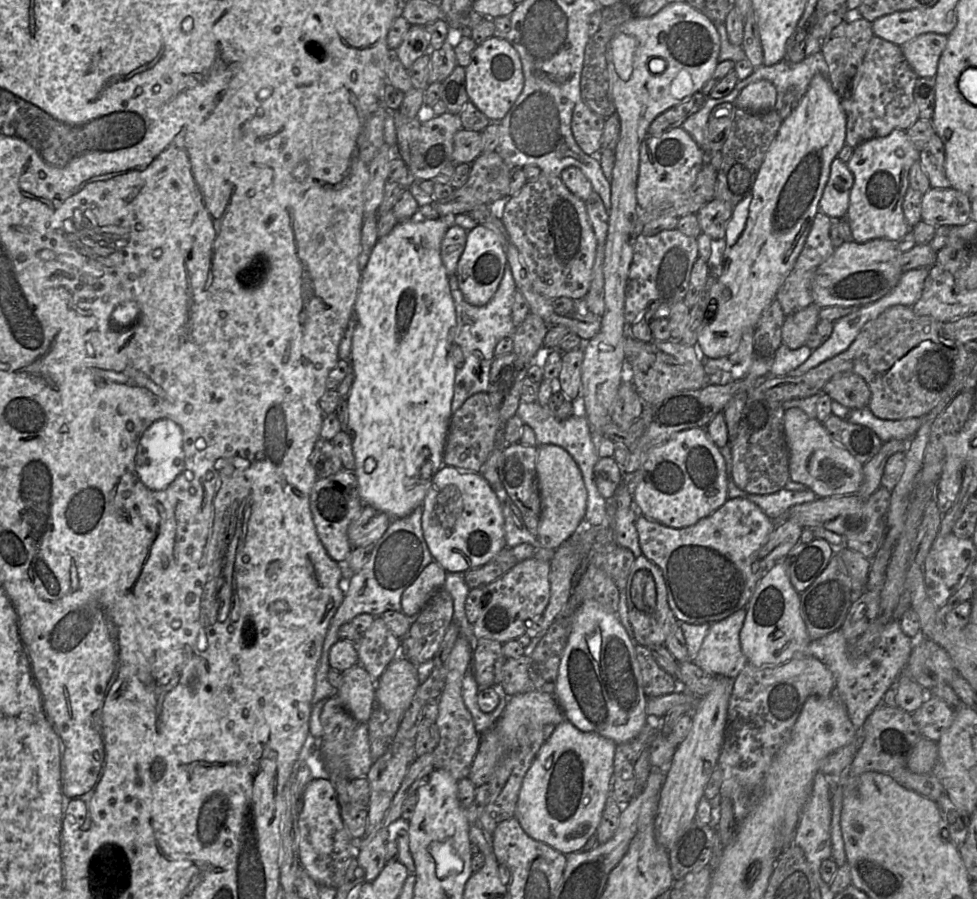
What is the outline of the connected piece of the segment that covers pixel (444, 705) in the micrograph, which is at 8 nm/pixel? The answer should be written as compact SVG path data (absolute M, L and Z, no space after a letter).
M459 635L449 654L447 676L439 697L439 713L436 719L440 739L433 751L434 768L449 772L459 781L468 777L481 741L481 734L476 731L472 715L462 698L462 680L472 669L472 657L473 643Z

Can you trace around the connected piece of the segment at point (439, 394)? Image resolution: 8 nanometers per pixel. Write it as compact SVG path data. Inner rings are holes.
M412 218L398 222L394 229L386 236L380 237L369 256L368 263L361 274L360 287L354 305L356 328L353 334L350 364L354 372L354 381L348 397L348 430L352 441L355 458L355 476L358 482L359 495L364 506L372 506L386 513L391 518L408 516L416 507L421 507L428 486L433 476L443 466L443 452L451 413L454 379L456 368L452 362L451 346L456 331L456 312L450 292L448 274L441 259L441 242L447 229L451 226L449 219ZM373 458L376 467L371 473L365 470L365 461ZM431 468L431 480L420 477L421 470Z

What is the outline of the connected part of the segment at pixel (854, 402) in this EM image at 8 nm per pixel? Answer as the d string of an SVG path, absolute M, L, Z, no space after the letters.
M844 372L832 377L822 389L832 401L850 409L868 407L871 391L865 380L856 373Z

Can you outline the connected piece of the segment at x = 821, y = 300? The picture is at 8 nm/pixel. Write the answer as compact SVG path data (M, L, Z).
M887 239L843 242L815 273L812 282L814 304L819 308L858 307L882 298L897 285L903 273L898 265L898 254L896 242Z

